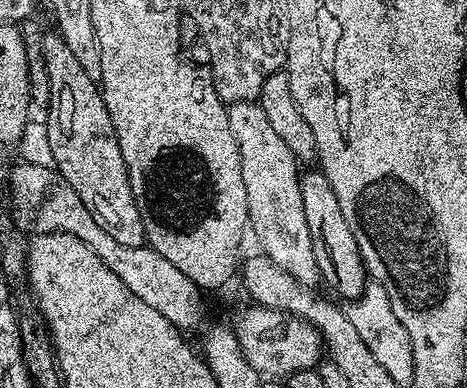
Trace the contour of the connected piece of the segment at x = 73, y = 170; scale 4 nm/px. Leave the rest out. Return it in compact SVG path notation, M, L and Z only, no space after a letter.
M50 29L43 34L40 49L44 52L44 69L48 69L48 77L50 78L50 105L45 112L47 115L44 116L44 122L48 129L48 142L52 144L54 167L64 177L64 181L68 181L68 185L72 185L72 189L76 189L76 193L80 193L80 201L84 201L88 213L92 213L92 217L96 217L96 221L100 225L100 229L104 229L104 233L108 233L115 241L120 241L120 245L143 246L146 243L144 221L140 221L140 209L136 209L136 197L132 197L132 185L128 181L128 165L124 165L124 153L120 153L120 141L116 141L116 129L112 125L112 117L102 100L99 84L92 77L88 77L88 73L84 73L84 69L80 66L80 60L72 54L72 49L68 49L64 37L60 37L57 30Z

